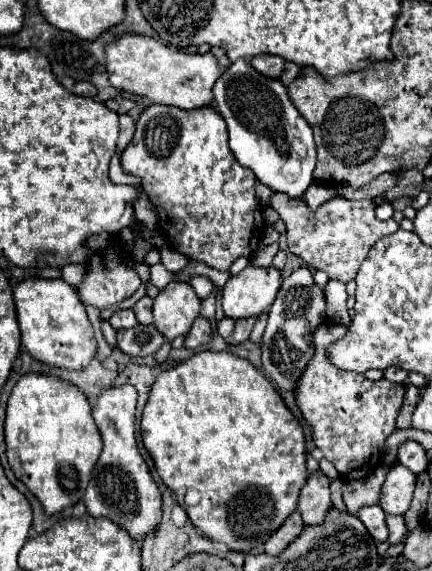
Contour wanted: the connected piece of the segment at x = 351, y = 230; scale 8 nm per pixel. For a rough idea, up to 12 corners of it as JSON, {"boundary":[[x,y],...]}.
{"boundary":[[272,193],[290,251],[348,283],[400,229],[372,201]]}

